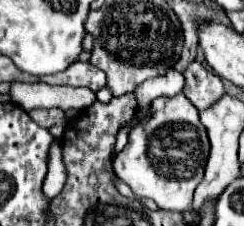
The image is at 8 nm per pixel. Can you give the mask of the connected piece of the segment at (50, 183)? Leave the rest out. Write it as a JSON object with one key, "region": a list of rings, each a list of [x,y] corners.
{"region":[[[55,141],[53,147],[51,147],[49,173],[47,173],[45,183],[43,183],[43,195],[45,195],[45,199],[53,199],[57,195],[57,191],[63,189],[63,183],[65,183],[65,167],[63,167],[63,161],[61,161],[59,141]]]}

